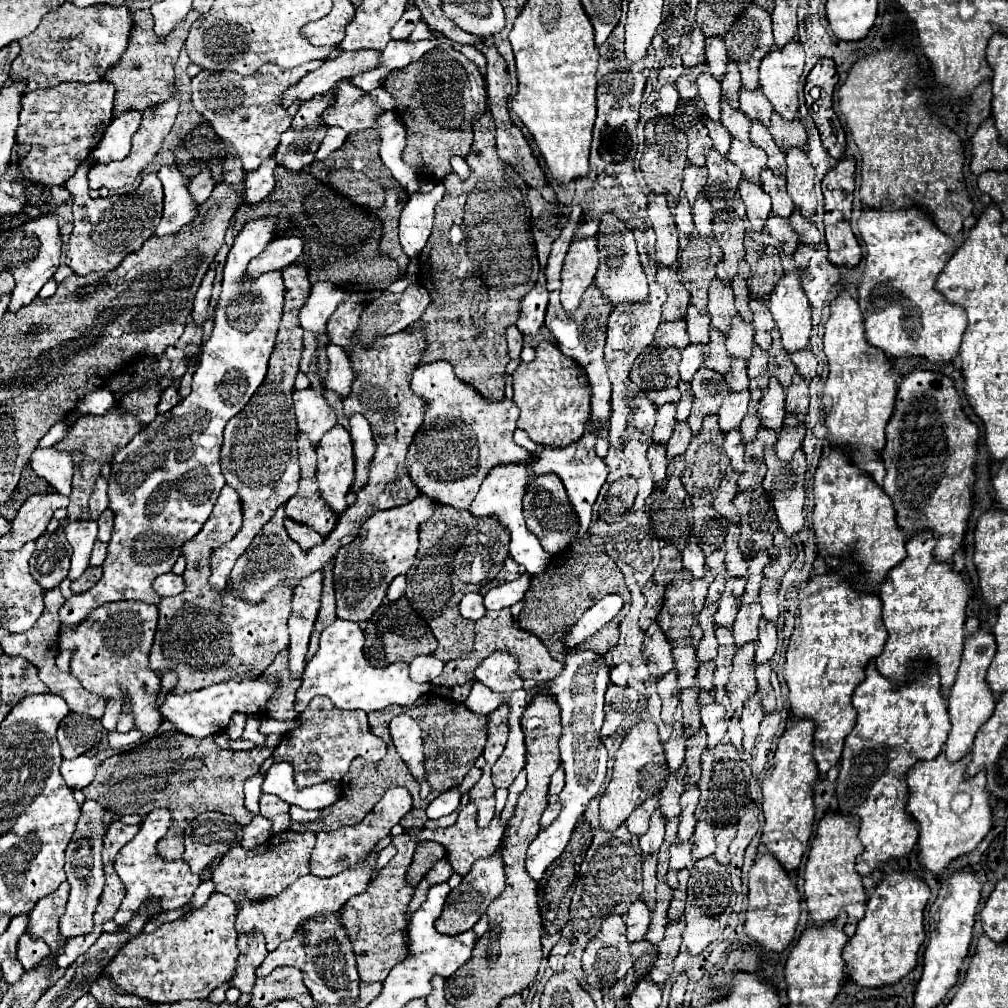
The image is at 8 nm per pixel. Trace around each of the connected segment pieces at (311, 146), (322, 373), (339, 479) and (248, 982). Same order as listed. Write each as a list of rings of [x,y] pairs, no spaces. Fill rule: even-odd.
[[[332,90],[324,96],[314,96],[314,100],[310,102],[304,102],[300,106],[300,110],[296,112],[296,116],[292,118],[292,124],[290,128],[282,134],[280,138],[280,146],[276,148],[276,162],[280,166],[286,166],[288,170],[302,170],[304,166],[312,164],[312,154],[316,152],[318,144],[322,142],[324,134],[326,134],[326,124],[320,120],[320,114],[332,104]]]
[[[330,344],[328,348],[318,348],[317,365],[320,380],[326,378],[326,382],[324,382],[326,388],[334,390],[346,398],[350,394],[350,386],[354,380],[354,372],[352,372],[348,354],[336,344]],[[326,370],[328,370],[328,376],[326,376]]]
[[[336,424],[322,436],[320,444],[316,446],[316,454],[316,482],[320,496],[336,516],[342,516],[342,512],[348,508],[344,498],[354,480],[354,456],[348,430]]]
[[[260,932],[252,934],[240,934],[238,936],[238,964],[236,964],[236,976],[232,980],[234,988],[240,988],[242,994],[250,994],[256,982],[256,968],[262,964],[266,958],[268,950],[264,946],[264,936]]]

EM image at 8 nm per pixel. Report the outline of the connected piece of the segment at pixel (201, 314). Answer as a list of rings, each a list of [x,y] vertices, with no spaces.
[[[210,266],[210,270],[206,272],[206,276],[202,278],[202,284],[200,284],[198,294],[196,294],[196,300],[194,300],[192,316],[194,316],[196,324],[202,324],[206,320],[206,310],[208,310],[208,302],[210,302],[212,282],[214,282],[214,266]]]

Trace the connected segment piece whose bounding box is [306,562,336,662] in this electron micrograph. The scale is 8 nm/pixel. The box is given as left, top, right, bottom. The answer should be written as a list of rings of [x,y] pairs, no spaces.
[[[328,562],[324,566],[324,590],[322,590],[322,606],[318,612],[318,620],[314,624],[314,632],[310,638],[310,648],[306,654],[306,662],[312,660],[312,656],[318,650],[318,638],[324,632],[326,626],[330,626],[336,620],[336,604],[334,604],[334,588],[332,588],[332,564]]]

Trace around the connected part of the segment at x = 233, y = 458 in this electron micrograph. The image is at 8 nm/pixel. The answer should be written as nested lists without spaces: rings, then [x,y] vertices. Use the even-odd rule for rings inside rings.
[[[290,264],[282,270],[286,284],[286,300],[284,314],[276,338],[276,348],[270,356],[268,374],[258,388],[258,392],[250,398],[246,408],[234,416],[224,430],[222,444],[222,474],[230,486],[242,498],[242,528],[236,536],[216,548],[210,554],[210,588],[222,596],[226,578],[236,562],[236,558],[248,548],[252,538],[260,532],[260,528],[274,516],[276,508],[284,504],[298,490],[300,466],[298,466],[298,450],[296,450],[296,420],[294,420],[294,380],[298,374],[300,356],[304,350],[304,330],[300,326],[298,314],[310,296],[310,282],[306,278],[306,270],[302,266]]]

